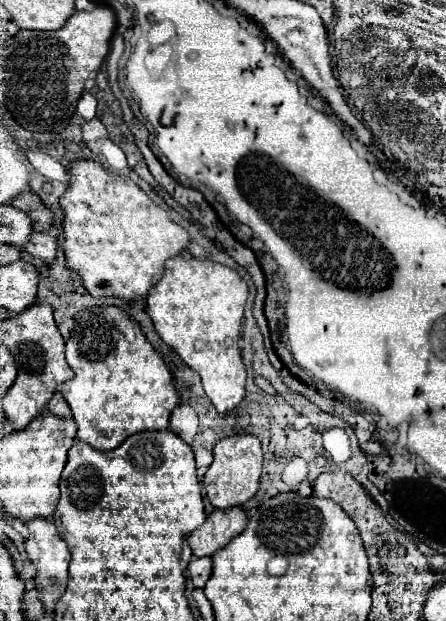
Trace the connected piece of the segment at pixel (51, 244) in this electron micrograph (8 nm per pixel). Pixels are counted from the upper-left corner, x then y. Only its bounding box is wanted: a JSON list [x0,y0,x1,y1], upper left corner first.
[24,233,58,265]

